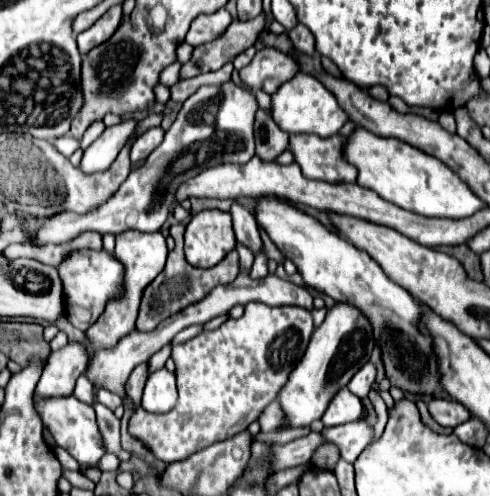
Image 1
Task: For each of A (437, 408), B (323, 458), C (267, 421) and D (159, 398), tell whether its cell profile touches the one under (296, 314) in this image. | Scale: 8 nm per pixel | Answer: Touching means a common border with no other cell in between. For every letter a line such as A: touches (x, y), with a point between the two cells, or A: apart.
A: apart
B: apart
C: touches (265, 407)
D: touches (172, 407)

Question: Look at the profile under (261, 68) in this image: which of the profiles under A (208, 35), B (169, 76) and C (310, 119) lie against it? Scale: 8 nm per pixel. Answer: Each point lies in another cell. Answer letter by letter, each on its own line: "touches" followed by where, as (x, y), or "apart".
A: apart
B: apart
C: touches (285, 81)

